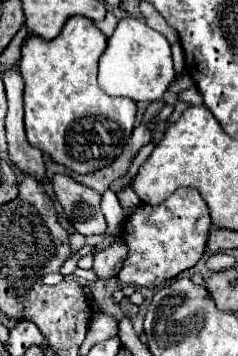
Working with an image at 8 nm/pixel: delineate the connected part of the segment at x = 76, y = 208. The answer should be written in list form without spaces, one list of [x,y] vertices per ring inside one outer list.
[[[56,174],[52,184],[66,218],[80,234],[90,236],[102,234],[106,230],[106,220],[100,210],[100,194],[96,190],[78,184],[66,174]]]

